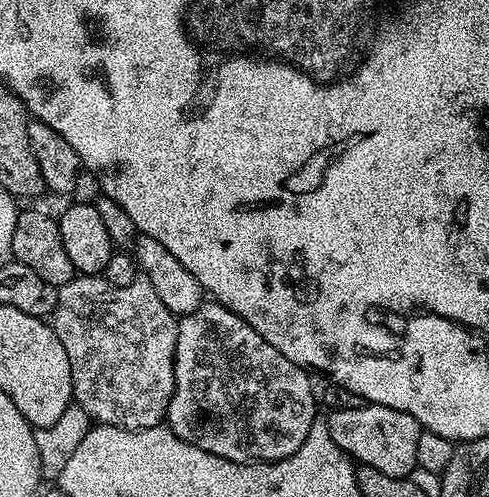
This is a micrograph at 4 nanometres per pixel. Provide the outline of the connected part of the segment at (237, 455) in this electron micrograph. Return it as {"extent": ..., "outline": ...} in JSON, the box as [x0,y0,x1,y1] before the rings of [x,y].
{"extent":[165,299,317,463],"outline":[[[214,299],[199,305],[197,311],[182,314],[178,318],[178,322],[179,330],[177,331],[177,347],[175,348],[175,390],[169,399],[165,418],[166,428],[171,429],[173,435],[177,435],[177,439],[181,439],[193,447],[201,447],[201,451],[209,451],[209,455],[217,455],[221,459],[229,459],[230,461],[244,463],[280,461],[293,455],[293,451],[297,451],[297,447],[301,447],[301,443],[305,443],[305,435],[309,435],[313,423],[317,420],[317,413],[315,413],[317,389],[315,393],[314,387],[311,386],[312,374],[297,363],[289,363],[289,359],[285,359],[285,355],[281,355],[281,351],[277,351],[277,347],[265,343],[265,339],[261,339],[261,335],[257,335],[257,331],[253,331],[253,327],[249,327],[249,323],[245,323],[245,319],[241,319]]]}

